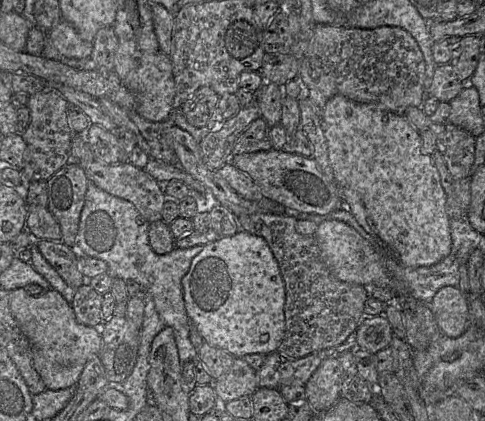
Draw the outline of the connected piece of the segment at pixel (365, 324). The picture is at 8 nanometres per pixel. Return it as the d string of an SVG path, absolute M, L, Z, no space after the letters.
M383 314L365 318L356 329L357 347L372 354L389 347L393 338L390 323Z

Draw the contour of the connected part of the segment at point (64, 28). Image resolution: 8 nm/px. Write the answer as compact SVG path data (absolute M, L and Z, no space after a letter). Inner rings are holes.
M63 19L49 31L49 38L54 48L67 58L88 59L93 50L93 42L80 38L76 28Z

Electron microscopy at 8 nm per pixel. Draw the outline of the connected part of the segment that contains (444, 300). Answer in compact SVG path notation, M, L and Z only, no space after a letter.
M458 287L441 288L428 305L444 335L456 338L465 332L468 327L469 304Z

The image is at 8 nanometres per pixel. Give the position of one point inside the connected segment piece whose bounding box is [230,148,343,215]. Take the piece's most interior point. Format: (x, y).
(295, 182)

